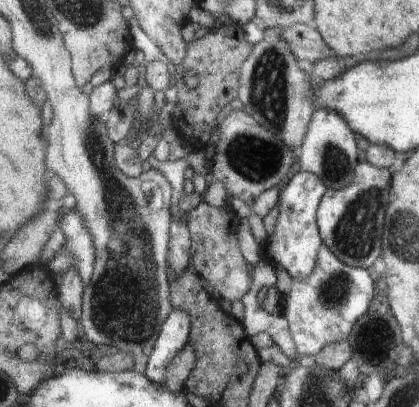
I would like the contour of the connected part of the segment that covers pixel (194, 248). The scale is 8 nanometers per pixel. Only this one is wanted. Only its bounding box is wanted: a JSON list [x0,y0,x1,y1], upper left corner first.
[187,203,252,301]

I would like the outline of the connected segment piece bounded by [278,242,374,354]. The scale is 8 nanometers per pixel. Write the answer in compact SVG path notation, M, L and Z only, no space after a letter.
M321 244L316 265L309 278L292 277L290 288L282 294L278 314L286 318L298 354L317 354L327 344L351 340L355 324L366 315L374 296L374 280L364 268L352 268Z

